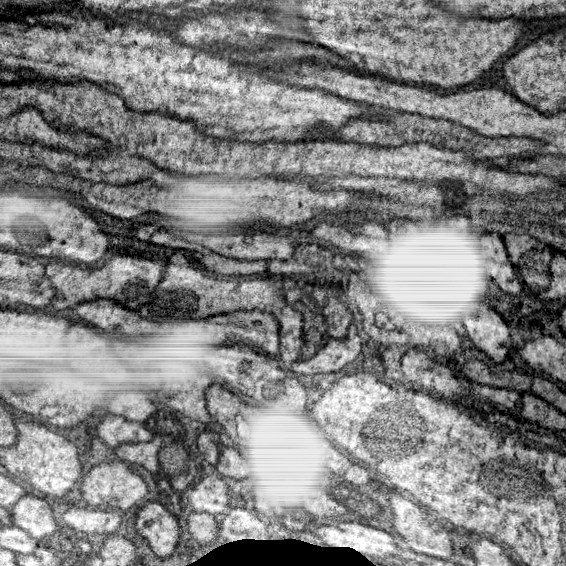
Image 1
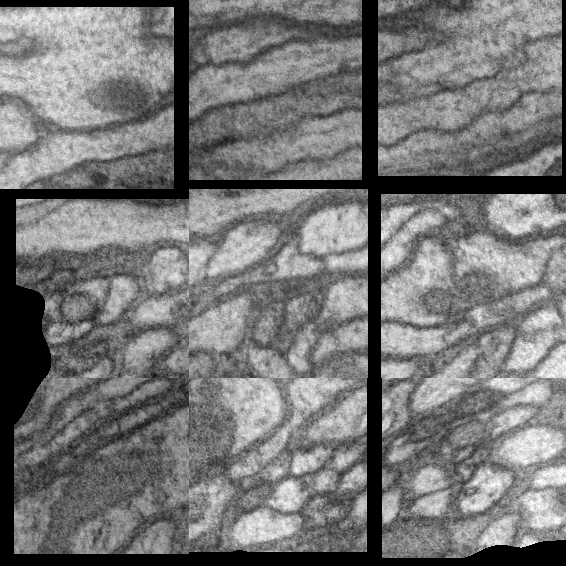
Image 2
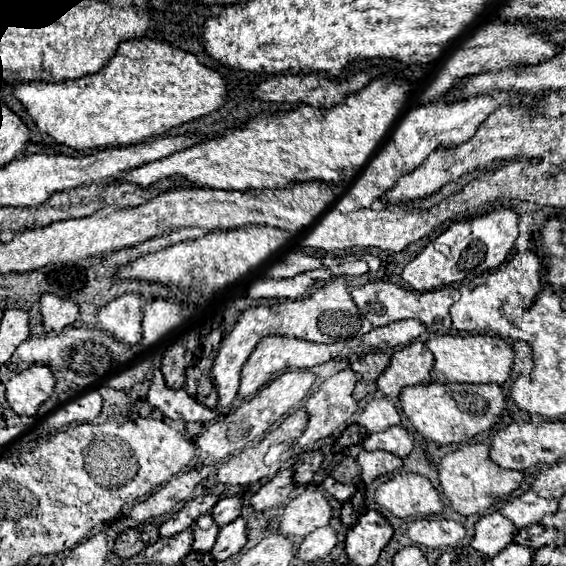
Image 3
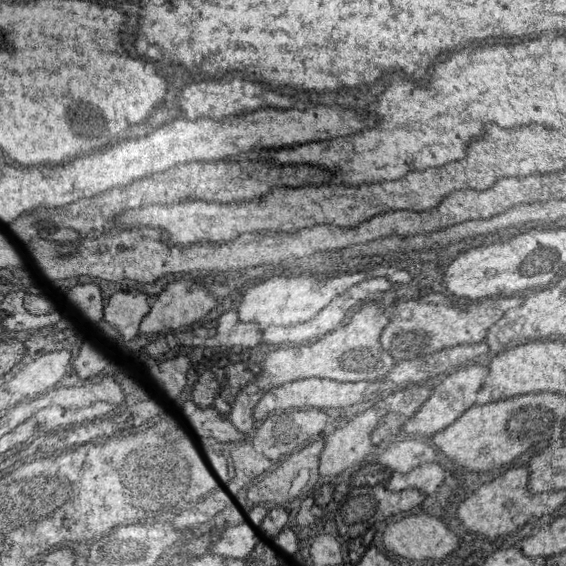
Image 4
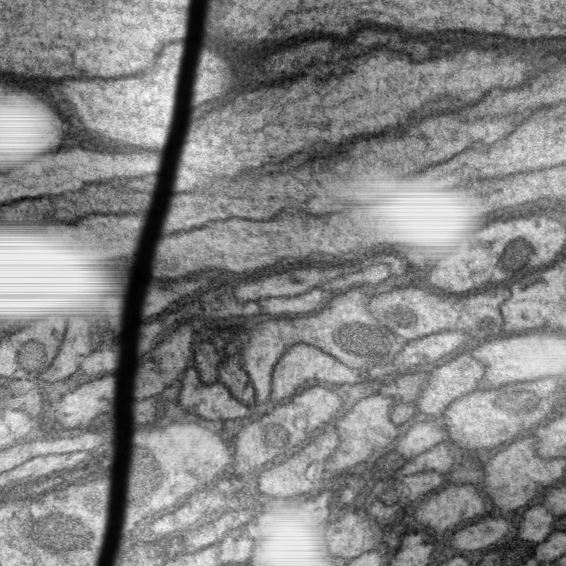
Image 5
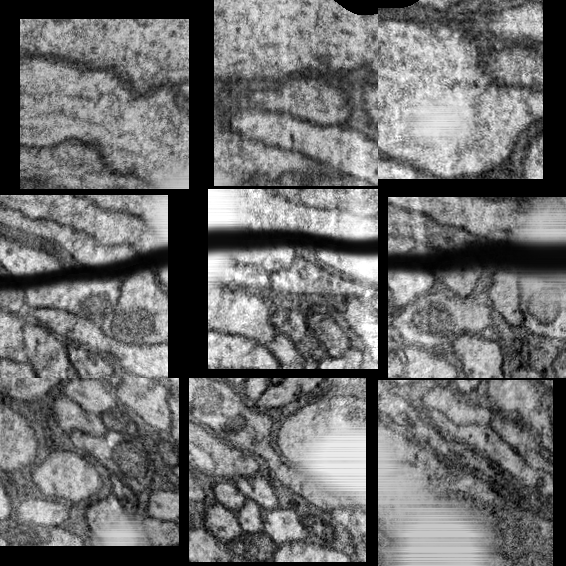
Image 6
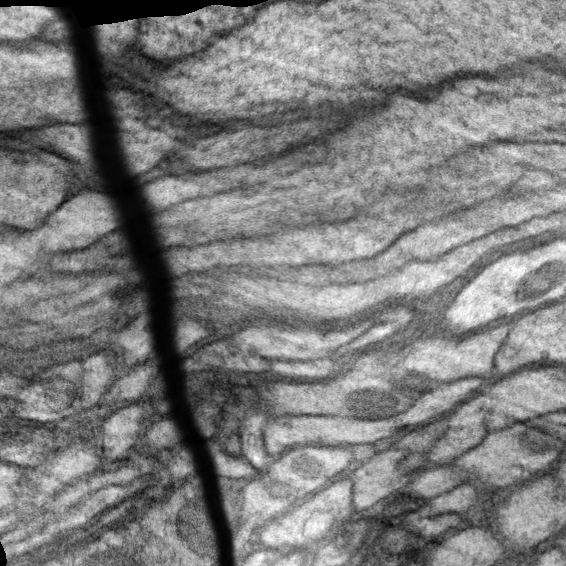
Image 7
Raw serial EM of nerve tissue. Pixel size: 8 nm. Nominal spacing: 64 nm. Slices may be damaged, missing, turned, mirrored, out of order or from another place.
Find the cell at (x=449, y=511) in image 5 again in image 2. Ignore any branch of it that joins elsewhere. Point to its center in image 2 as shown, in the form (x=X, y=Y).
(x=533, y=445)

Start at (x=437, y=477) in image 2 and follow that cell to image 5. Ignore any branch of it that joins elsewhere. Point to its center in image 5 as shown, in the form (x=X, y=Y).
(x=349, y=535)

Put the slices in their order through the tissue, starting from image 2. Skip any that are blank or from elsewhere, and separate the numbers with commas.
2, 4, 6, 7, 1, 3, 5

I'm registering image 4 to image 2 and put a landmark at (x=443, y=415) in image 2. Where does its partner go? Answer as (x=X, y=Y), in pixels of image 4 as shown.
(x=345, y=481)

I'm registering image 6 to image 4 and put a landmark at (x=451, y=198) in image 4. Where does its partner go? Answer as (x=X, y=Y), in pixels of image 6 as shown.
(x=73, y=201)

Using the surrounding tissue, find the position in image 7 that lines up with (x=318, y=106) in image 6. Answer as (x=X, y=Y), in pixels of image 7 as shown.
(x=209, y=155)

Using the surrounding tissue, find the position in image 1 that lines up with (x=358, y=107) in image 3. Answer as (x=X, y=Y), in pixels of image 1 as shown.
(x=164, y=45)

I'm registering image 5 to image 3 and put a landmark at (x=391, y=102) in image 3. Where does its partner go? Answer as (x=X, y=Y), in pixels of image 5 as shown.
(x=394, y=68)

